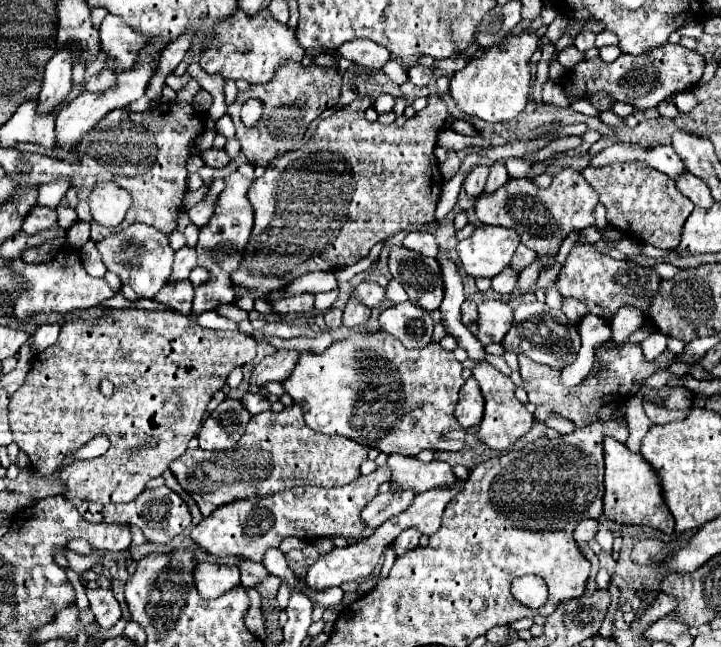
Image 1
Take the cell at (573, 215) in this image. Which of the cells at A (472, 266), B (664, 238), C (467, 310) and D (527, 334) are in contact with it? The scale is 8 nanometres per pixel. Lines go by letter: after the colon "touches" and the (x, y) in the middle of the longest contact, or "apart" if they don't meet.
A: touches (505, 227)
B: touches (590, 185)
C: apart
D: apart

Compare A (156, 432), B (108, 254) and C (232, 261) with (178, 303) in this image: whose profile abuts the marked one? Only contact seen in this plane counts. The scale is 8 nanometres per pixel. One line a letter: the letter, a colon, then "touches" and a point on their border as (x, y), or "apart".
A: touches (183, 313)
B: touches (160, 290)
C: touches (192, 300)

